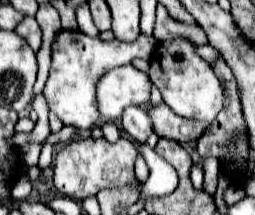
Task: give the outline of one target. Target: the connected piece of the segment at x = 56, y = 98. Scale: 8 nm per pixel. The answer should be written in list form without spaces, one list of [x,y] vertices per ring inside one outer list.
[[[58,32],[54,42],[52,42],[52,66],[50,66],[50,76],[46,80],[46,86],[42,90],[42,96],[46,98],[46,104],[50,112],[54,112],[66,126],[74,126],[78,130],[92,128],[100,114],[96,110],[96,82],[100,76],[116,66],[130,64],[134,58],[144,58],[150,60],[152,50],[154,50],[154,38],[140,34],[136,42],[120,42],[120,40],[110,40],[102,42],[100,38],[90,38],[82,32]]]

